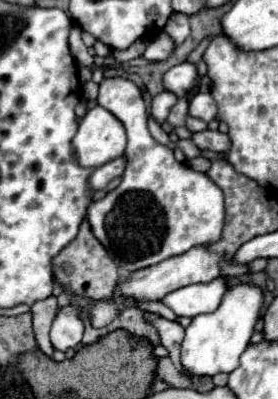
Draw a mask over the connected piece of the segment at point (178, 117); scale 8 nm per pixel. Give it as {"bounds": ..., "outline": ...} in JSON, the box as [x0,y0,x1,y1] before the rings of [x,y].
{"bounds":[167,98,187,128],"outline":[[[179,98],[177,104],[171,108],[169,116],[167,116],[167,122],[175,128],[175,126],[183,126],[185,122],[185,114],[187,114],[187,98]]]}

